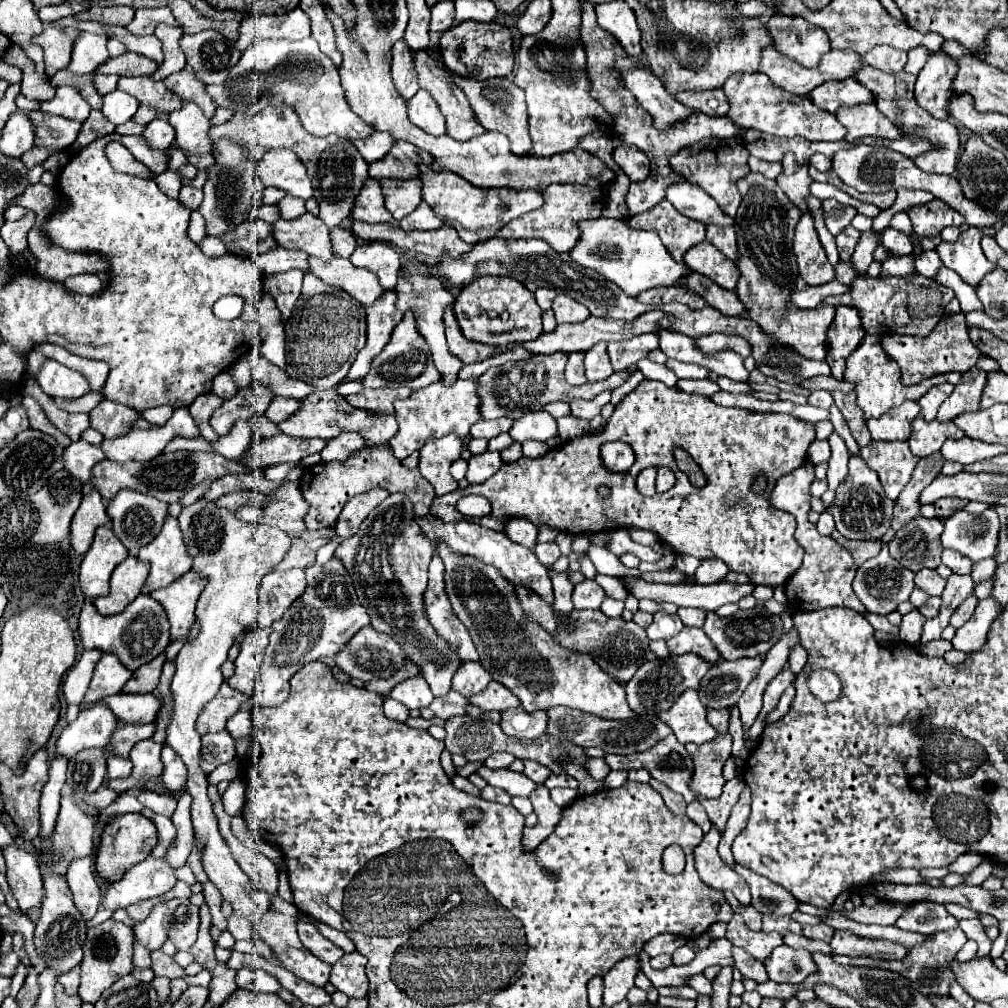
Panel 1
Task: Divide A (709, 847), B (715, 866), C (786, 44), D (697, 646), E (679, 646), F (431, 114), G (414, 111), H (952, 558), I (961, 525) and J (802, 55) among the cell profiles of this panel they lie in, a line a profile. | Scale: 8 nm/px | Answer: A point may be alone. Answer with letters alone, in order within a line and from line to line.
A B
C J
D E
F G
H
I

